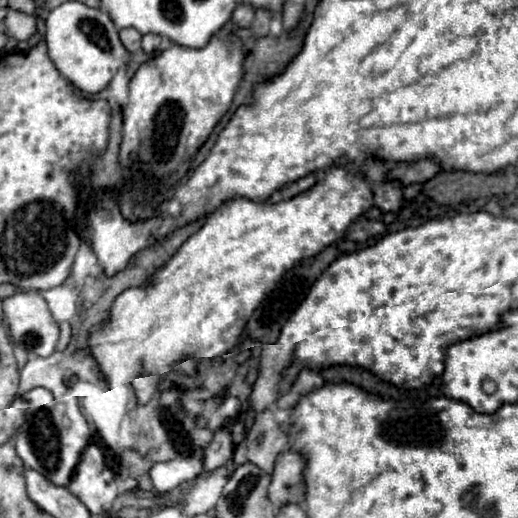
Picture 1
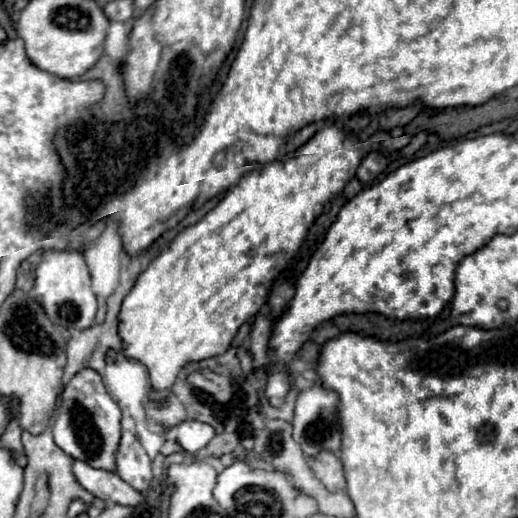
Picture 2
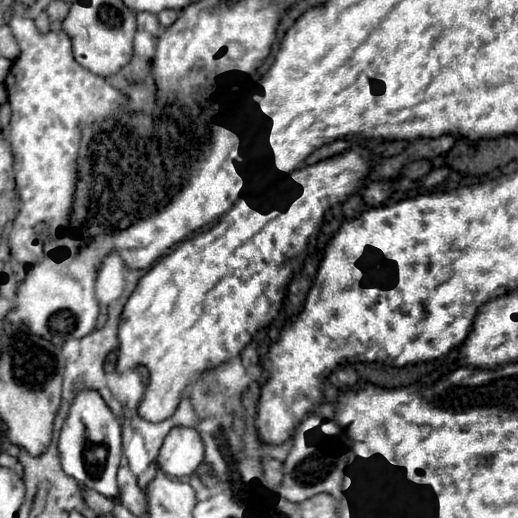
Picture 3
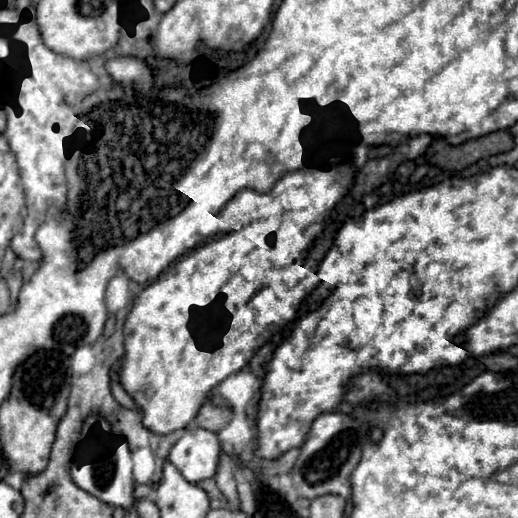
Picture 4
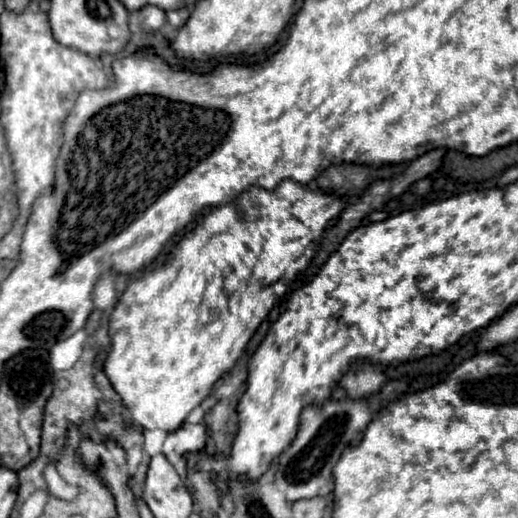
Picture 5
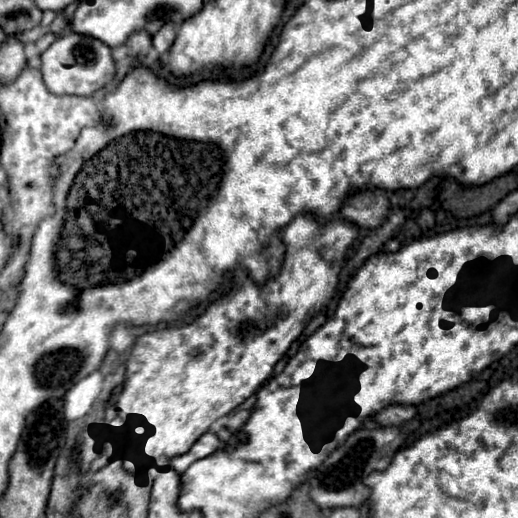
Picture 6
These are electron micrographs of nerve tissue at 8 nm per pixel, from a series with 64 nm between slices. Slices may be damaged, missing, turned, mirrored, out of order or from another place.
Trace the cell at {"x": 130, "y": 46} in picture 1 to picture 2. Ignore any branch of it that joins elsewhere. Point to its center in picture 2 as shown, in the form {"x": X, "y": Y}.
{"x": 122, "y": 10}

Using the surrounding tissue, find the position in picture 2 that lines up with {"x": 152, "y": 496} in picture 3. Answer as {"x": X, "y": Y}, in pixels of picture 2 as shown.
{"x": 163, "y": 477}

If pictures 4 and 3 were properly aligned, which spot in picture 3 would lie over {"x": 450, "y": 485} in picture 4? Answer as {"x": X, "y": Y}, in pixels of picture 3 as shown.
{"x": 438, "y": 475}

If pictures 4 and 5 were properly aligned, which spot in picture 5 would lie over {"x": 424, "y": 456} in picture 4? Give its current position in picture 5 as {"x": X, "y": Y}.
{"x": 409, "y": 442}

